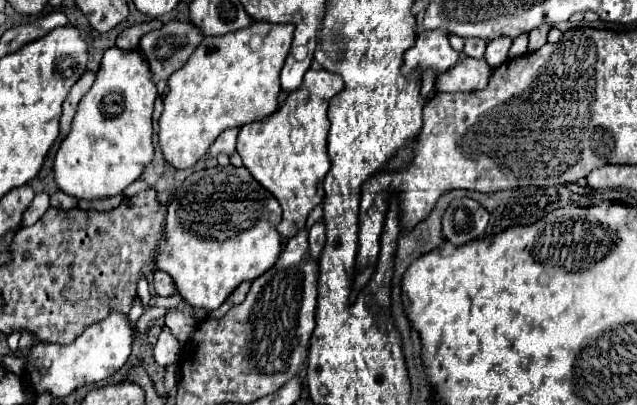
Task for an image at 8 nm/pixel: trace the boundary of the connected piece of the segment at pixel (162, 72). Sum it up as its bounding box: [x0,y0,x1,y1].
[139,21,201,81]

